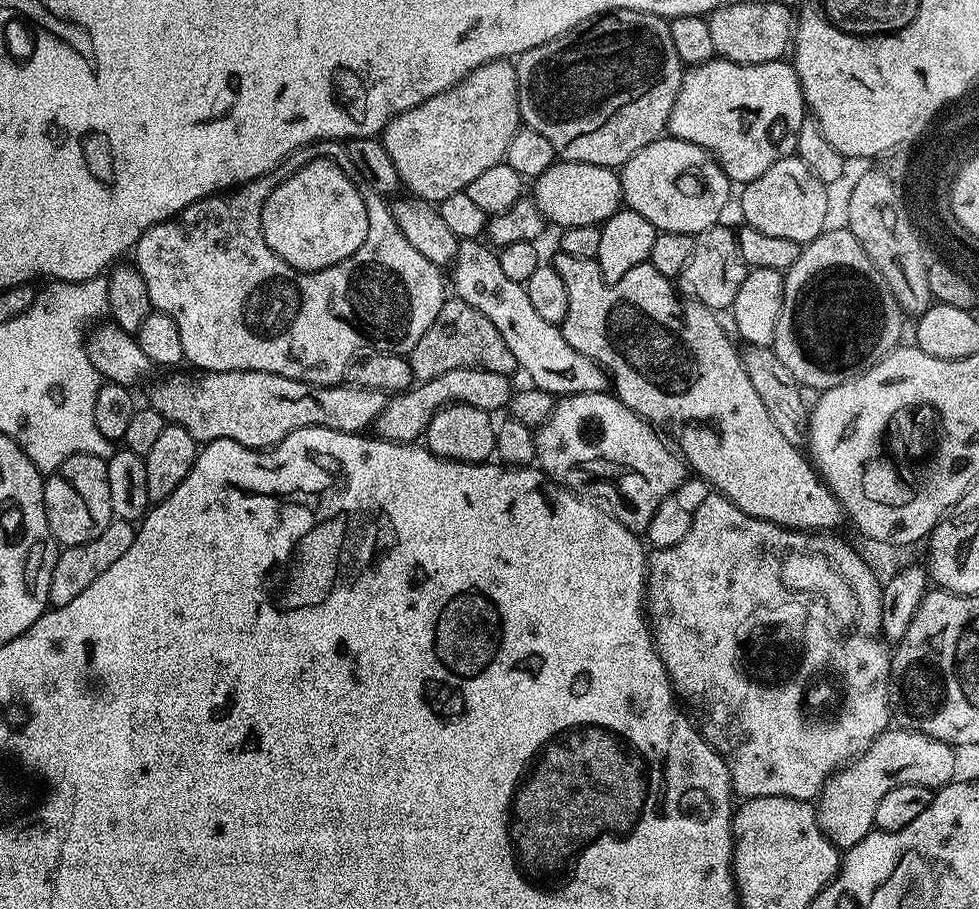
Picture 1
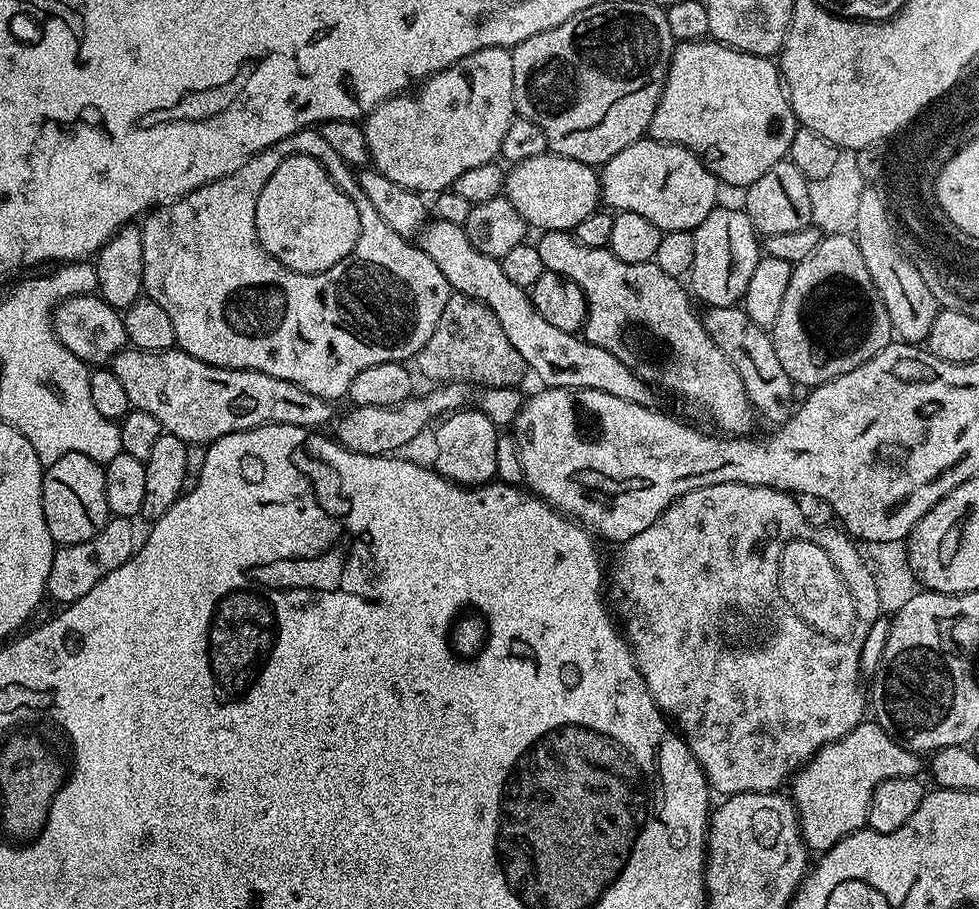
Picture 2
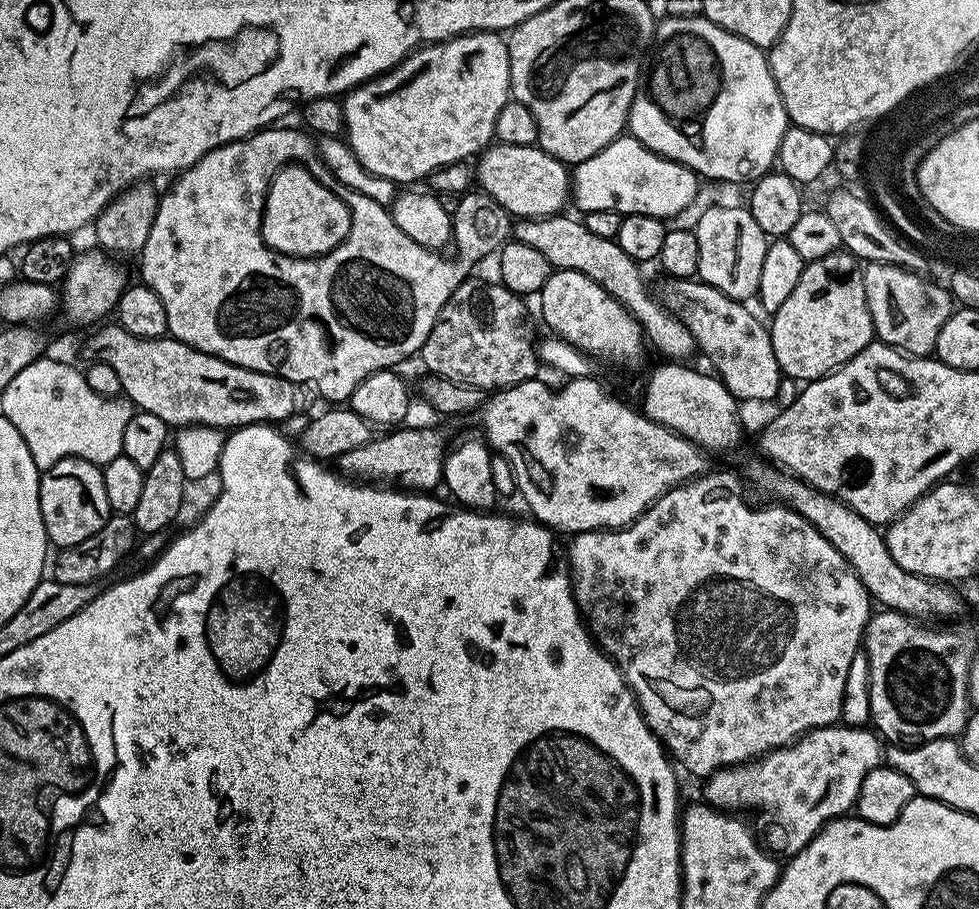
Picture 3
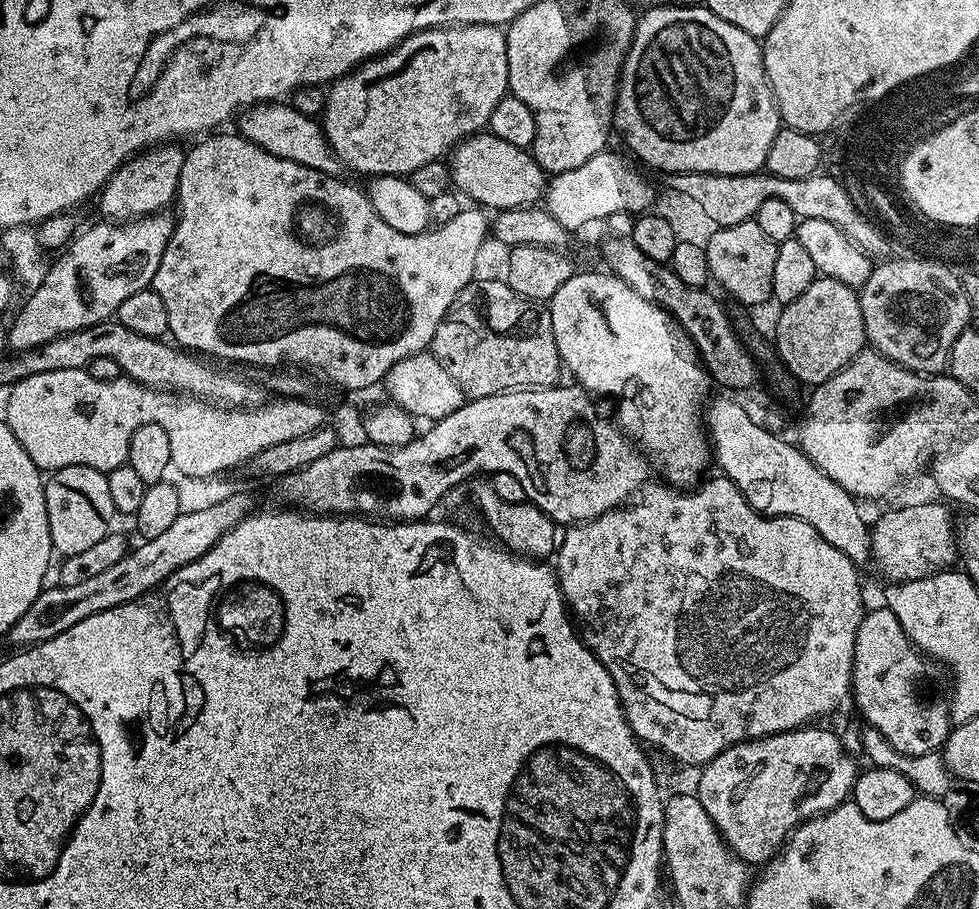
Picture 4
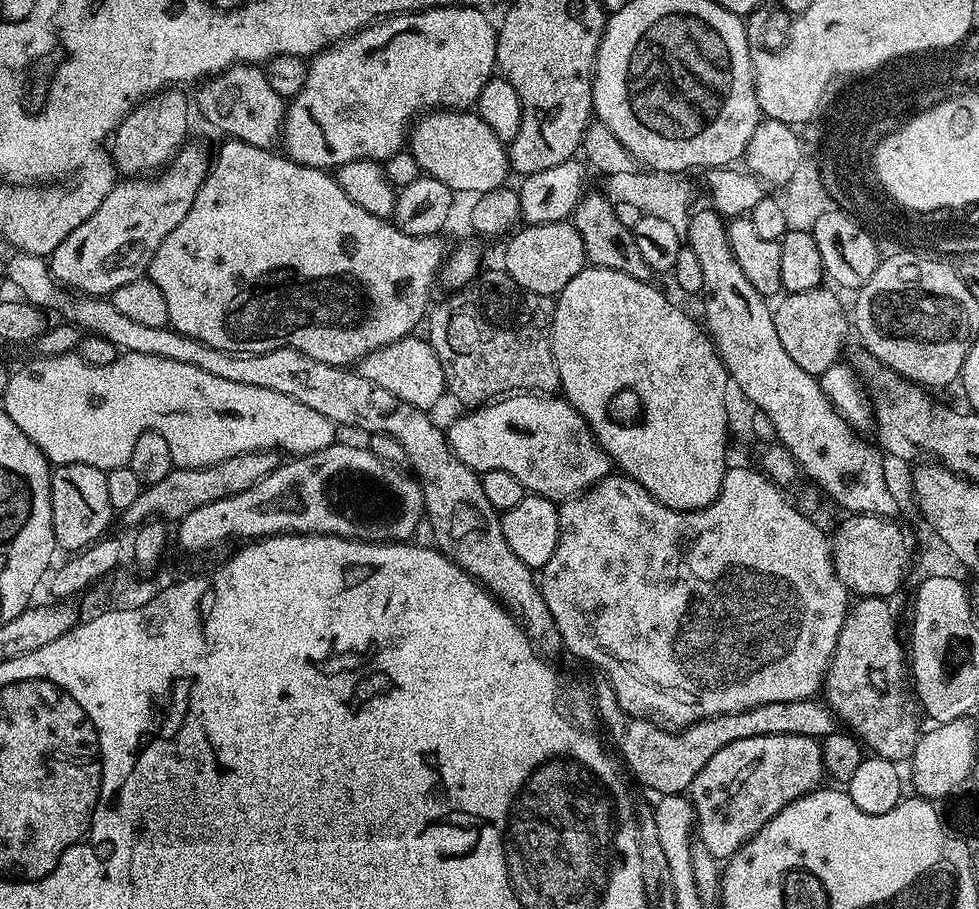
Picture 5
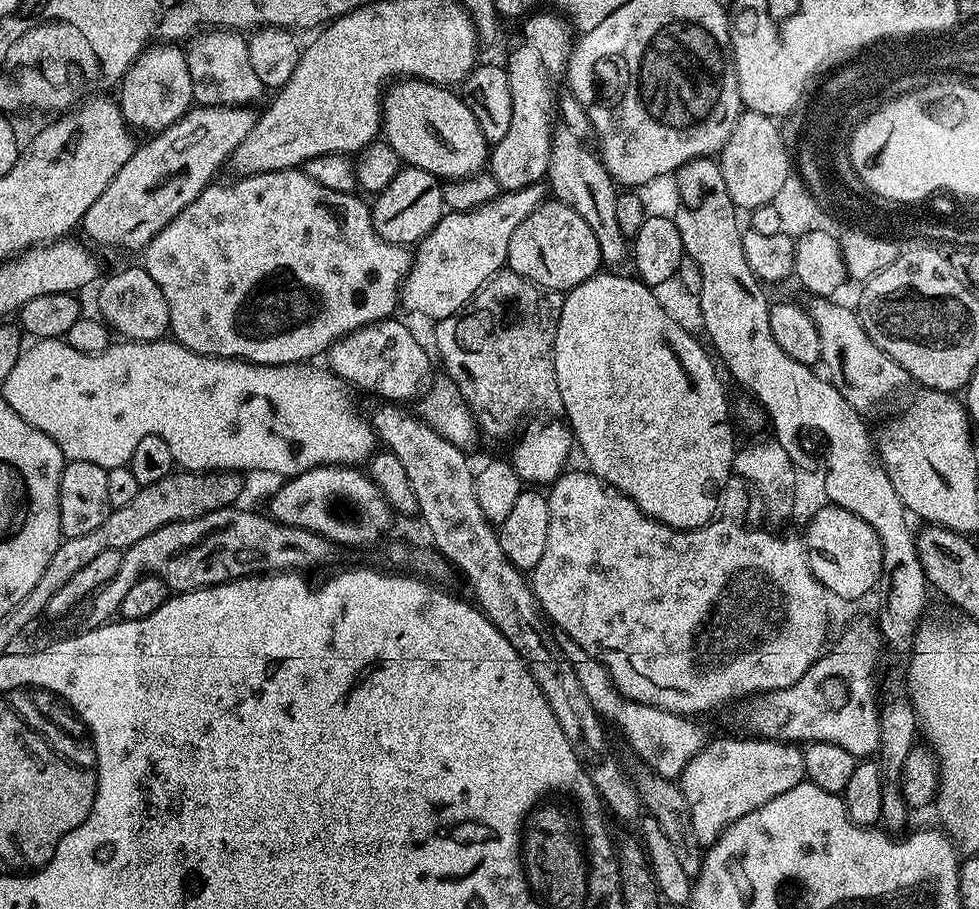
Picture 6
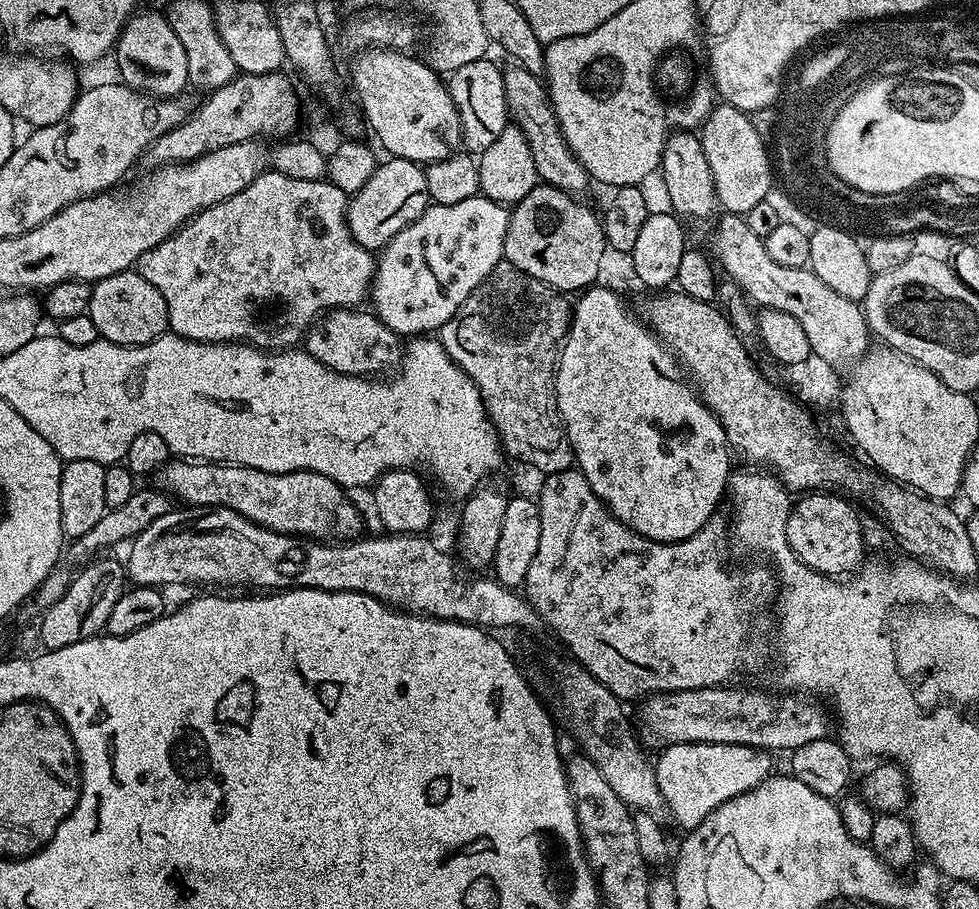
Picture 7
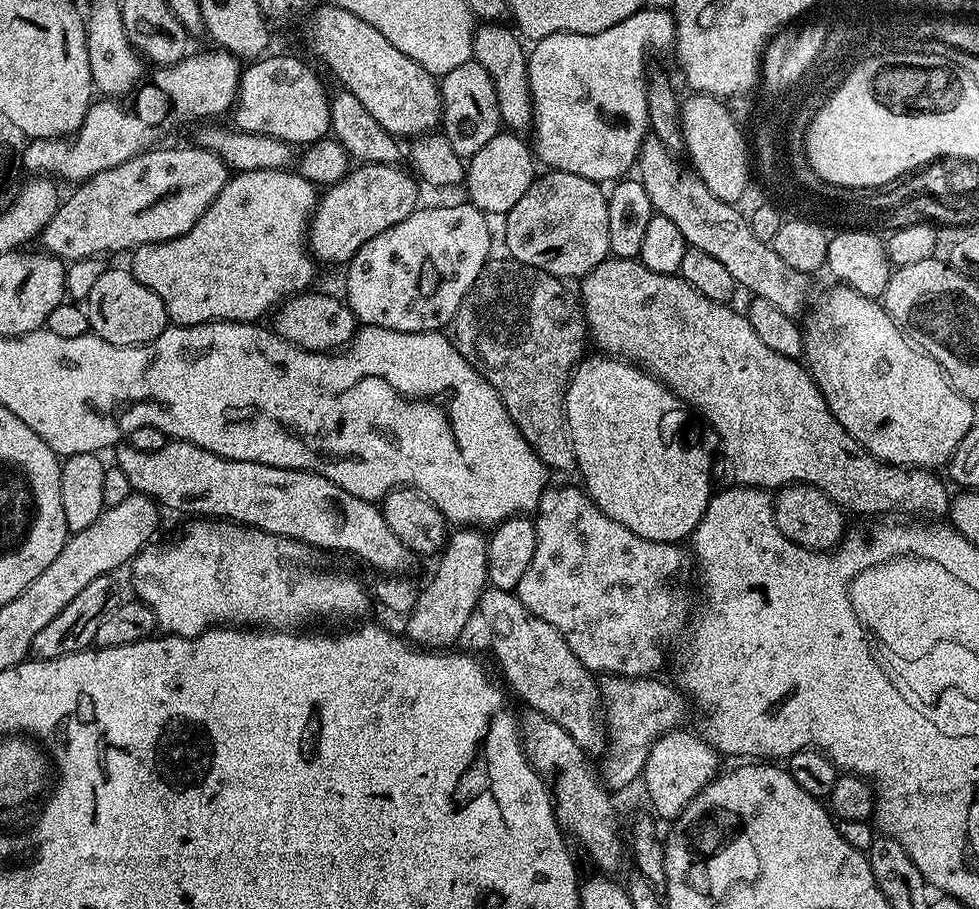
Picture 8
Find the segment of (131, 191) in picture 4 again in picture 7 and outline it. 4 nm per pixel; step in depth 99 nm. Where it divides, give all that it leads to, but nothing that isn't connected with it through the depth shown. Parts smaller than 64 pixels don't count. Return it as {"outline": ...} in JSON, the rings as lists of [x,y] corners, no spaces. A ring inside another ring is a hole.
{"outline":[[[137,11],[129,16],[128,23],[120,32],[120,39],[114,45],[114,56],[116,52],[116,68],[120,71],[119,79],[131,88],[137,88],[140,92],[146,92],[157,98],[176,98],[181,95],[183,88],[189,87],[188,71],[186,70],[186,49],[182,46],[178,34],[170,26],[167,15],[160,12]]]}

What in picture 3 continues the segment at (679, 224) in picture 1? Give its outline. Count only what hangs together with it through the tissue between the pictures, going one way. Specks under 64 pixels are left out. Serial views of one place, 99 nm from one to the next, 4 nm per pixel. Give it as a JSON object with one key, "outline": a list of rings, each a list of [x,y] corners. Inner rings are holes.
{"outline":[[[630,134],[619,136],[610,142],[610,146],[598,150],[594,158],[586,158],[586,162],[575,165],[570,175],[570,196],[574,204],[581,208],[581,213],[615,211],[623,217],[646,214],[665,222],[684,214],[688,207],[697,203],[696,191],[701,184],[697,173],[678,162],[654,154],[654,150],[642,146],[642,142]]]}

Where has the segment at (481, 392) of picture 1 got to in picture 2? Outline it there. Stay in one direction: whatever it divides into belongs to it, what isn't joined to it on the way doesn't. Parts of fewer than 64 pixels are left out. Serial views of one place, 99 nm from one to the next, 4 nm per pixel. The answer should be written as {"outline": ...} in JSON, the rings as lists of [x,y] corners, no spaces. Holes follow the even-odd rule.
{"outline":[[[440,382],[428,392],[428,396],[413,395],[393,408],[386,406],[352,406],[349,412],[337,419],[334,438],[343,448],[349,448],[371,456],[391,456],[399,453],[408,443],[418,441],[418,432],[429,427],[433,422],[448,416],[449,413],[459,412],[469,402],[469,385],[464,382]]]}

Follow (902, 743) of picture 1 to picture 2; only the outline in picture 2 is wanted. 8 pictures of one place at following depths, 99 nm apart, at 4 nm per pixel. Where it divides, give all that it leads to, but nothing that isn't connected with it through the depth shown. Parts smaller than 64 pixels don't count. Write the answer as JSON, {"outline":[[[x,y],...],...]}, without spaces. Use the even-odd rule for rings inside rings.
{"outline":[[[861,722],[842,739],[819,748],[790,781],[790,799],[800,814],[800,833],[809,853],[829,852],[842,838],[861,831],[867,825],[870,798],[877,786],[890,778],[916,776],[920,760],[875,722]]]}

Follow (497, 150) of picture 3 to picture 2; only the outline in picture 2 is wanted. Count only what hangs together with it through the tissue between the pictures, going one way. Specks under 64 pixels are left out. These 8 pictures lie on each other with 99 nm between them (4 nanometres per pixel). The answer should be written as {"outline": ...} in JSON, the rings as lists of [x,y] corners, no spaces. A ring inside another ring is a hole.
{"outline":[[[555,154],[526,158],[526,162],[511,165],[504,178],[503,195],[522,214],[525,224],[544,232],[572,232],[602,204],[597,169]]]}

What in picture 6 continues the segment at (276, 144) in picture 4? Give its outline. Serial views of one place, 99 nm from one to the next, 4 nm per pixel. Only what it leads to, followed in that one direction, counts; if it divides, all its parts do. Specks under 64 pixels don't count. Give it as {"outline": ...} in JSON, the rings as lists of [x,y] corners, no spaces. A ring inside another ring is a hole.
{"outline":[[[204,30],[191,37],[186,48],[192,99],[197,105],[243,108],[266,95],[264,83],[250,66],[250,50],[243,35],[230,30]]]}

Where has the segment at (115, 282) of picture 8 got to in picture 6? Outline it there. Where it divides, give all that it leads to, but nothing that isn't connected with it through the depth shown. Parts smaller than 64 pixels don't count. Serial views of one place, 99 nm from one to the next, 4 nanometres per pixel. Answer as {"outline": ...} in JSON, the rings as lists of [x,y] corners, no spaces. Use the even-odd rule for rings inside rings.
{"outline":[[[136,266],[107,276],[103,277],[96,294],[99,319],[103,320],[117,337],[128,342],[165,339],[170,332],[170,306],[166,306],[166,294],[158,290],[158,282],[150,278],[148,271],[142,266]]]}

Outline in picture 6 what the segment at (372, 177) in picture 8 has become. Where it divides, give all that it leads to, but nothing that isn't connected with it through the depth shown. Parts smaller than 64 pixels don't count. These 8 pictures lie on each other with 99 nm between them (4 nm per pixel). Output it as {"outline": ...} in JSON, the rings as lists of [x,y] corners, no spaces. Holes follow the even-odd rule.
{"outline":[[[407,166],[401,167],[400,173],[386,186],[386,190],[375,193],[371,201],[372,225],[374,230],[386,242],[401,246],[415,246],[438,226],[444,217],[444,190],[441,181],[426,170]]]}

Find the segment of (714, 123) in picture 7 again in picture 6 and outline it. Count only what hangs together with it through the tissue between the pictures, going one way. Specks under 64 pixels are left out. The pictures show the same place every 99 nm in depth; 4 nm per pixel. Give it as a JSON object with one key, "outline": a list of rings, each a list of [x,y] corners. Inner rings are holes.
{"outline":[[[741,111],[724,149],[718,153],[722,178],[726,178],[726,190],[730,190],[730,198],[736,203],[737,209],[751,210],[773,203],[790,173],[788,152],[784,149],[784,140],[776,124],[777,121],[766,114]]]}

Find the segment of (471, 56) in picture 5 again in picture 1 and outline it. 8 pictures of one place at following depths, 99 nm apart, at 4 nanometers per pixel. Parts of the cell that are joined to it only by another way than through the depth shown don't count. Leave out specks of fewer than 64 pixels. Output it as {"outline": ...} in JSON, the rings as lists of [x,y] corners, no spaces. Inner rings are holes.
{"outline":[[[505,58],[478,66],[450,90],[395,116],[383,130],[382,143],[386,154],[390,154],[390,162],[394,162],[398,170],[403,187],[418,200],[439,202],[450,198],[450,194],[462,192],[478,174],[490,170],[490,166],[505,163],[506,150],[521,126],[516,66]]]}

